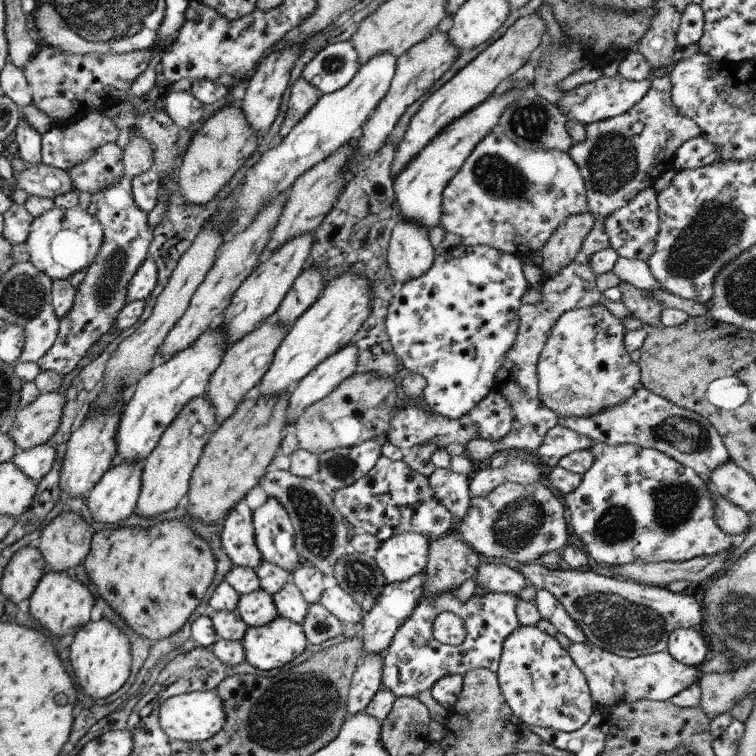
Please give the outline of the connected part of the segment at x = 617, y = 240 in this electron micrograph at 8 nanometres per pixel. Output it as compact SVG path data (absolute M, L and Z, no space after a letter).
M654 186L643 188L625 206L619 208L603 220L602 229L610 247L619 257L646 261L653 254L655 237L658 231L656 192Z

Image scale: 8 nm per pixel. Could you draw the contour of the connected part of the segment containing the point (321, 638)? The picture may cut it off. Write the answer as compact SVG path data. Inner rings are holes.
M319 603L308 605L301 628L309 644L321 644L344 631L343 623Z

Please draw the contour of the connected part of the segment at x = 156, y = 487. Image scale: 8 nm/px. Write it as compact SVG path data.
M205 391L201 396L193 396L179 410L177 416L173 418L173 422L159 436L159 440L157 440L153 450L149 452L149 456L143 460L141 488L133 511L134 514L141 516L141 518L155 518L155 516L177 506L177 502L188 491L192 470L201 456L208 436L215 430L216 426L213 404L209 404Z

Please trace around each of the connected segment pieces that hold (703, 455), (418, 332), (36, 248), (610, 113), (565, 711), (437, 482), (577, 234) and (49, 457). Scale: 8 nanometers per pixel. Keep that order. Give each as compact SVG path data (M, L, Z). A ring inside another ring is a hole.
M645 387L638 388L621 404L605 408L595 416L558 417L557 425L568 428L592 442L608 445L635 444L644 449L655 449L692 468L703 482L709 482L709 474L716 467L727 462L728 452L711 422L696 412L669 402L666 398L649 392Z
M461 242L455 248L434 256L433 262L425 274L397 285L393 291L393 296L390 298L389 308L387 308L385 332L399 366L425 378L426 385L423 387L421 403L426 408L439 416L443 416L443 418L447 418L447 420L457 420L457 418L465 416L466 412L469 412L477 402L481 402L489 394L493 386L493 376L495 376L497 368L501 366L501 360L505 358L507 348L515 340L519 320L518 308L521 306L521 296L525 294L527 288L528 282L522 273L522 258L499 252L491 246L465 246Z
M51 207L47 212L32 219L29 234L24 245L27 248L28 260L35 268L51 280L69 279L72 274L85 271L93 262L101 246L101 225L85 209Z
M602 74L597 80L587 82L587 84L579 84L571 90L563 91L555 106L559 112L563 113L566 120L573 120L573 122L587 126L600 120L619 116L622 112L629 110L647 92L649 85L650 78L631 81L619 76L619 74L615 78L609 78L609 76Z
M518 626L505 638L496 670L503 700L529 727L569 733L581 728L596 710L583 673L555 638L534 626Z
M436 468L427 477L429 488L456 520L461 520L469 508L469 479L465 474L455 474L451 469Z
M588 212L573 214L561 222L540 250L541 264L538 267L542 274L549 277L569 264L589 230L594 230L594 222Z
M47 443L18 451L11 458L15 468L19 468L25 476L29 476L36 483L49 472L54 460L55 450Z

